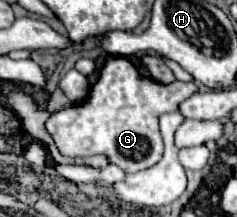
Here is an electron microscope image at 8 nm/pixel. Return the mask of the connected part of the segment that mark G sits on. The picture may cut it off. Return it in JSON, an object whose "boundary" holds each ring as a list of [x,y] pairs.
{"boundary":[[[109,58],[99,80],[91,86],[89,98],[79,106],[50,116],[47,130],[63,156],[107,154],[109,162],[125,172],[139,172],[157,164],[163,156],[159,116],[177,110],[179,102],[193,92],[197,92],[195,84],[175,80],[171,86],[159,86],[159,82],[139,76],[137,68],[127,58]]]}

